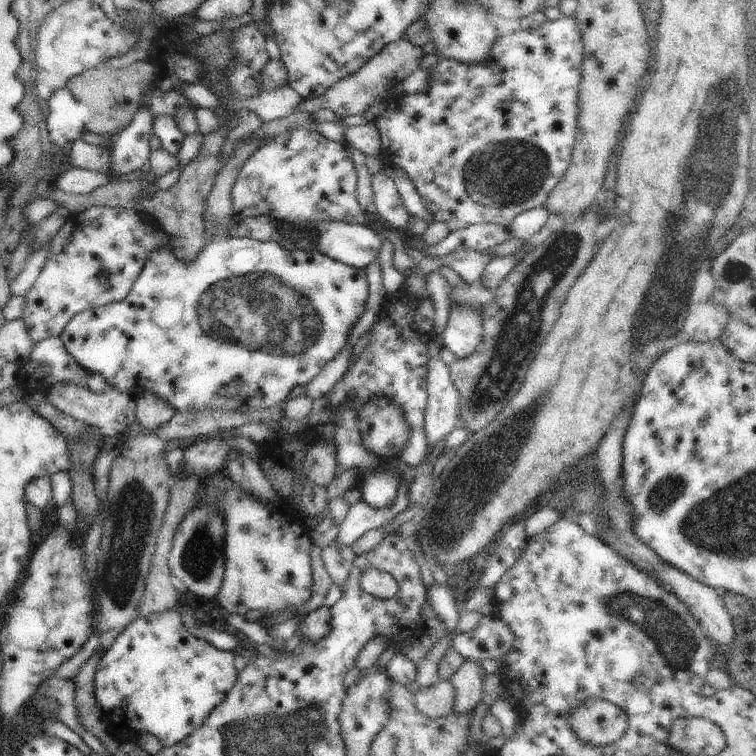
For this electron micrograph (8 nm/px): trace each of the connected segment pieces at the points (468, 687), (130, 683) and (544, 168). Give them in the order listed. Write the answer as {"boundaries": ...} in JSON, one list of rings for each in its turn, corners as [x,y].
{"boundaries":[[[[465,660],[464,664],[456,670],[451,682],[456,690],[454,700],[454,714],[468,714],[485,698],[482,685],[487,673],[480,666],[479,661]]],[[[170,610],[165,611],[164,613],[154,613],[148,617],[140,617],[135,619],[125,630],[114,640],[112,646],[108,651],[105,651],[96,666],[96,673],[94,678],[94,696],[100,704],[103,713],[103,721],[107,724],[112,722],[114,726],[118,726],[118,738],[121,736],[124,738],[124,726],[128,730],[132,730],[134,736],[138,736],[142,732],[148,732],[149,734],[154,734],[157,741],[161,744],[162,747],[170,747],[184,740],[186,736],[190,736],[192,732],[196,731],[196,728],[200,728],[200,724],[204,722],[204,718],[210,716],[212,708],[216,708],[218,704],[230,692],[230,688],[236,683],[236,678],[238,678],[238,672],[234,666],[234,658],[236,658],[237,651],[220,651],[218,648],[215,648],[210,642],[206,640],[194,637],[188,628],[184,626],[182,622],[181,614],[178,612],[172,612]]],[[[563,16],[560,20],[544,22],[540,28],[529,30],[519,30],[513,34],[500,36],[488,54],[488,59],[480,64],[460,64],[456,60],[443,60],[426,72],[430,74],[430,84],[422,92],[407,95],[395,103],[393,100],[384,112],[372,124],[378,126],[380,138],[380,156],[384,160],[384,154],[394,154],[392,164],[399,166],[401,170],[414,182],[416,190],[428,212],[432,214],[433,222],[444,222],[448,226],[450,233],[456,230],[463,230],[471,225],[480,223],[494,223],[507,226],[520,214],[526,210],[545,205],[550,192],[559,184],[568,170],[572,158],[572,150],[576,144],[576,134],[578,134],[578,96],[580,94],[580,82],[582,82],[582,64],[584,60],[584,42],[582,34],[576,25],[575,16]]]]}

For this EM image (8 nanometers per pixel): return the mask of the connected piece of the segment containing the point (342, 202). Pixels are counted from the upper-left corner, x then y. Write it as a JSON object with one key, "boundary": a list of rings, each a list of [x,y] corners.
{"boundary":[[[304,127],[288,130],[274,136],[268,144],[260,146],[246,162],[231,191],[233,221],[244,221],[249,217],[270,216],[279,224],[305,224],[343,221],[347,224],[364,226],[371,221],[370,214],[358,202],[357,171],[352,161],[352,153],[345,143],[330,141],[318,132],[310,132]]]}

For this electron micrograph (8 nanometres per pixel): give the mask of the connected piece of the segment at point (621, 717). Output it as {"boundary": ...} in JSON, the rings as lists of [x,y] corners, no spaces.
{"boundary":[[[596,698],[570,712],[568,718],[576,736],[592,746],[604,746],[620,740],[628,729],[628,716],[618,706]]]}

